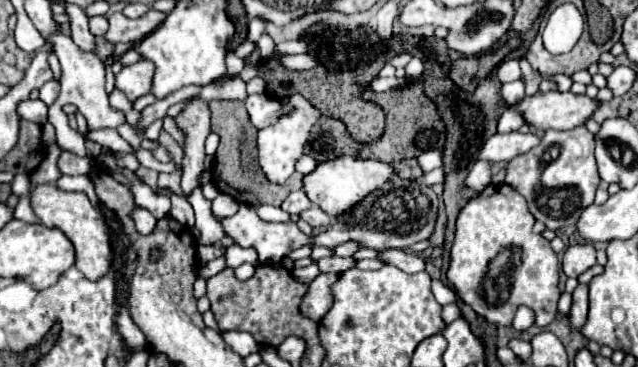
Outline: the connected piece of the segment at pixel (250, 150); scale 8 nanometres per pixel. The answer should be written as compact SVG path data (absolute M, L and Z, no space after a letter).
M211 101L209 107L211 107L211 131L215 131L221 137L219 149L215 153L215 167L213 167L213 183L219 191L229 193L241 203L253 207L259 205L281 207L281 203L291 191L301 189L301 181L303 181L301 173L291 175L283 185L273 185L271 181L265 181L265 173L261 173L261 167L257 163L257 147L255 147L257 127L253 127L253 123L249 121L243 101Z

